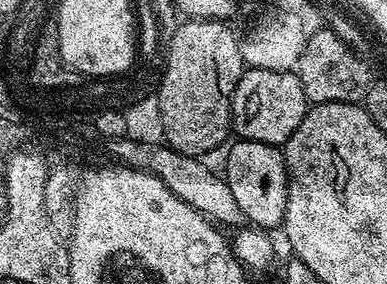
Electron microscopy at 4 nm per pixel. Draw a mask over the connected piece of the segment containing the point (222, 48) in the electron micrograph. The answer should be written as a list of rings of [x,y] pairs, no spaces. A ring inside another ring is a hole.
[[[186,18],[177,25],[175,33],[172,34],[171,48],[166,52],[170,56],[169,72],[166,73],[165,83],[161,83],[156,89],[156,104],[168,106],[156,107],[164,108],[157,112],[161,118],[161,127],[167,132],[165,143],[184,155],[205,157],[205,152],[220,147],[222,143],[225,145],[226,135],[231,135],[230,100],[234,97],[238,79],[242,77],[244,63],[239,37],[234,37],[234,32],[228,25],[229,23],[221,20]]]

